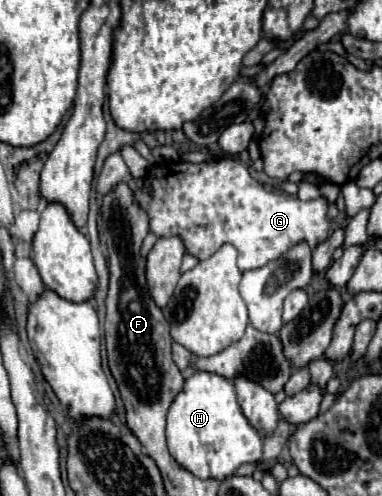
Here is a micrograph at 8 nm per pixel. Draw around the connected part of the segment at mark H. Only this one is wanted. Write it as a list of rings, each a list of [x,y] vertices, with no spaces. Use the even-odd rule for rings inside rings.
[[[195,372],[173,400],[167,416],[167,446],[175,462],[201,480],[223,480],[241,464],[257,462],[263,454],[261,436],[237,404],[235,386],[227,378],[209,372]]]

